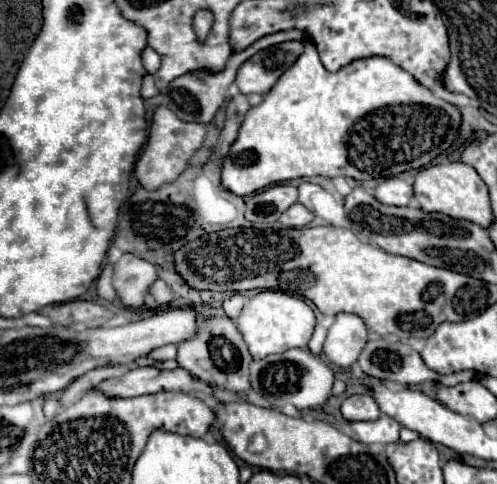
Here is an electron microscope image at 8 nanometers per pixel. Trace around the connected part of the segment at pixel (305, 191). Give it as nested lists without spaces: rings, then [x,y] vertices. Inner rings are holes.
[[[303,182],[303,184],[299,186],[299,202],[301,202],[303,206],[307,206],[309,210],[313,210],[313,206],[311,206],[311,194],[313,194],[313,192],[319,192],[319,190],[321,190],[321,186],[311,184],[311,182]]]

